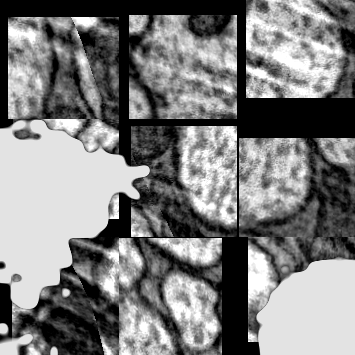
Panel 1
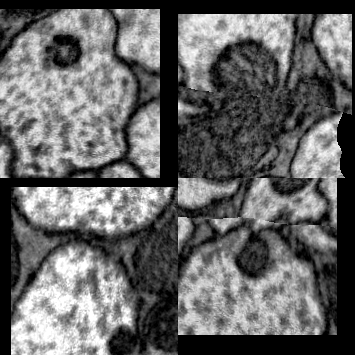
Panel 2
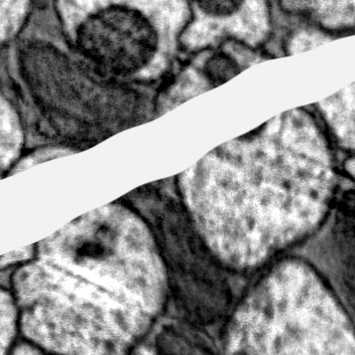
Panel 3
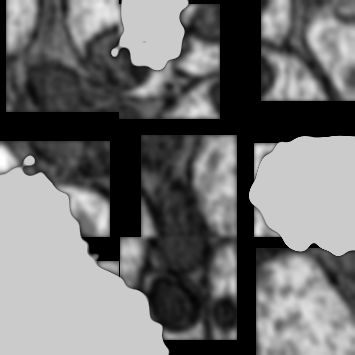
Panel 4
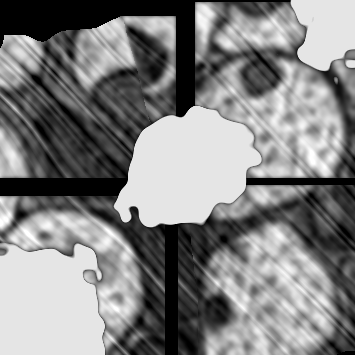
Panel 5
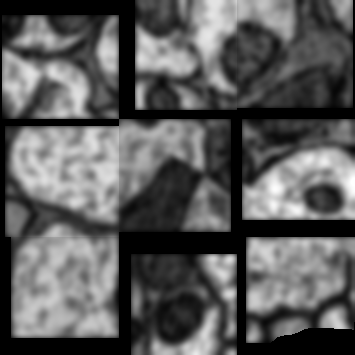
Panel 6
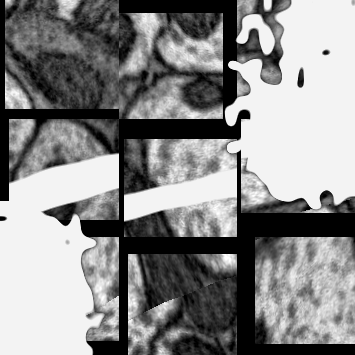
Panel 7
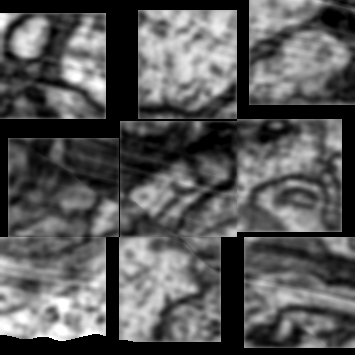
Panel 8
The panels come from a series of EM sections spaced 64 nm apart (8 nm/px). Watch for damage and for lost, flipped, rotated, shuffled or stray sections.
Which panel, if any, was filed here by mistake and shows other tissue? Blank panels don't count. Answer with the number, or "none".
8

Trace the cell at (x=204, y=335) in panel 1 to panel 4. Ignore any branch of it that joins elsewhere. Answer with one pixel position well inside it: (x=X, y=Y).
(x=347, y=52)

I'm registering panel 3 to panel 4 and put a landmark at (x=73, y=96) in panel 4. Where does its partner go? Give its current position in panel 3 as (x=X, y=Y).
(x=63, y=84)

